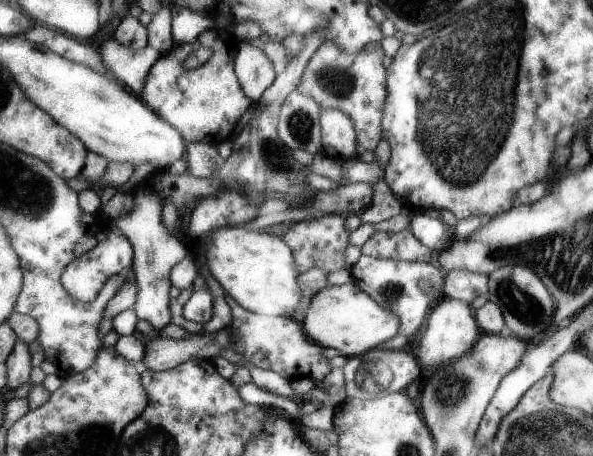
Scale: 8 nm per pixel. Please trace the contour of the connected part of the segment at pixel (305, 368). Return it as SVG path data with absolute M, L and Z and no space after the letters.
M227 296L232 307L232 322L229 328L233 329L233 350L243 355L253 364L264 370L271 370L283 374L286 378L309 377L316 381L323 381L329 374L331 363L325 357L322 345L313 341L304 327L293 317L270 316L252 312L243 307L237 300Z

